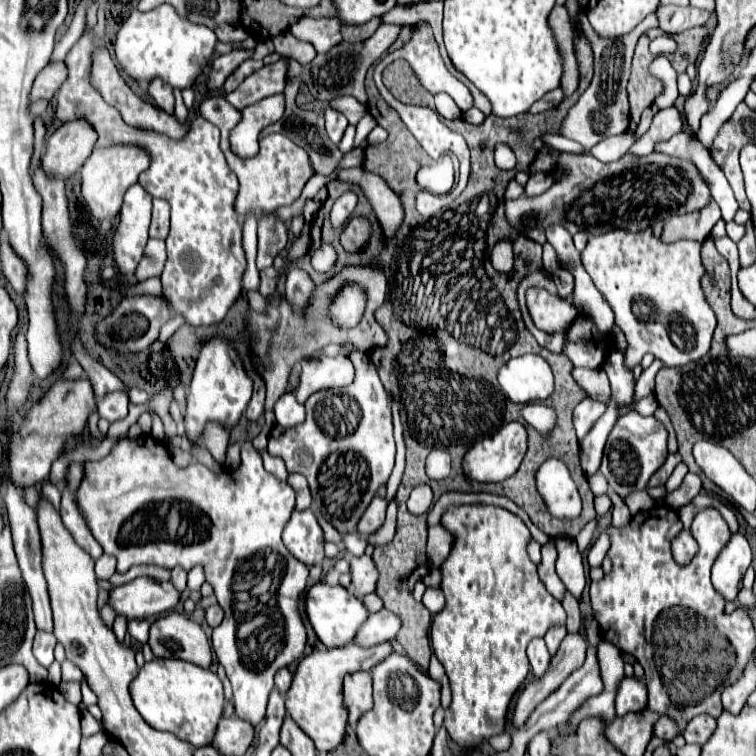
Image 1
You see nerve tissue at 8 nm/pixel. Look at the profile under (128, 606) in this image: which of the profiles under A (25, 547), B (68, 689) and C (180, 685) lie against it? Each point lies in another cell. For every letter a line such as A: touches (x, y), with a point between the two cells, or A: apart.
A: apart
B: apart
C: apart

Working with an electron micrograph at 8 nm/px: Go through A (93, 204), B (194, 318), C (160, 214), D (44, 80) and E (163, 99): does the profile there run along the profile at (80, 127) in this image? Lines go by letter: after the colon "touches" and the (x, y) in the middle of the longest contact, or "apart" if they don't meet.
A: touches (85, 161)
B: touches (88, 123)
C: apart
D: apart
E: apart

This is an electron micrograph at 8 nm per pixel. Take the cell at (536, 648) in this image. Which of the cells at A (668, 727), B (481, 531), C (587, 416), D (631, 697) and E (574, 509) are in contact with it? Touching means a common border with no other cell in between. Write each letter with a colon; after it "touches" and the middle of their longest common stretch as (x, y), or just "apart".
A: apart
B: touches (526, 650)
C: apart
D: apart
E: apart

